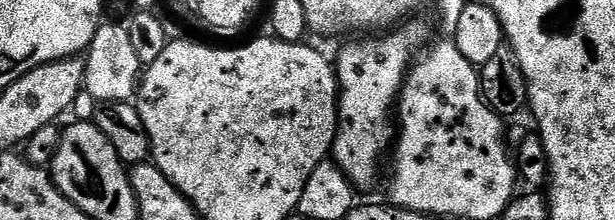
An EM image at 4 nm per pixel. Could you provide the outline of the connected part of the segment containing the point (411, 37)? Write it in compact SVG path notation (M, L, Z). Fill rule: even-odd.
M410 23L375 35L378 36L375 40L351 39L354 41L344 45L338 52L338 60L333 61L338 76L338 129L332 159L358 190L368 187L377 178L382 155L391 151L396 136L398 93L416 57L428 44L425 26Z

